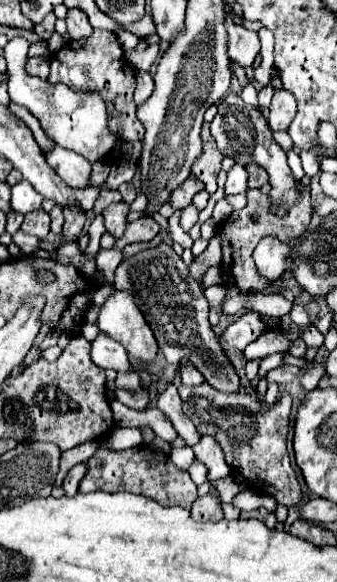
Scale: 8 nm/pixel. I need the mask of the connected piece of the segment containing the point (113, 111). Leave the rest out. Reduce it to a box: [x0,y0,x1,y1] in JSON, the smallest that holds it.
[51,31,143,141]

